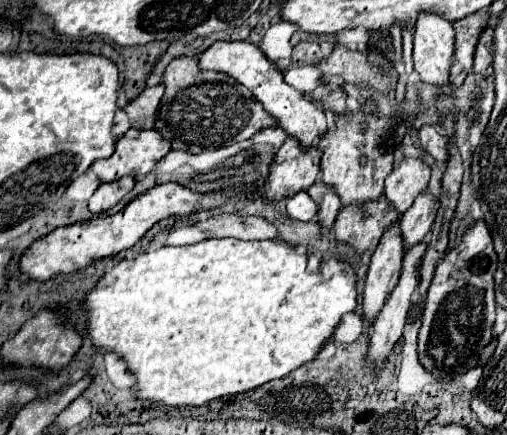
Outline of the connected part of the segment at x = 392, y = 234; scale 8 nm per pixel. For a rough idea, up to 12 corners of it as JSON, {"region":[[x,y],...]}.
{"region":[[386,230],[370,260],[362,318],[374,324],[396,288],[404,248]]}

